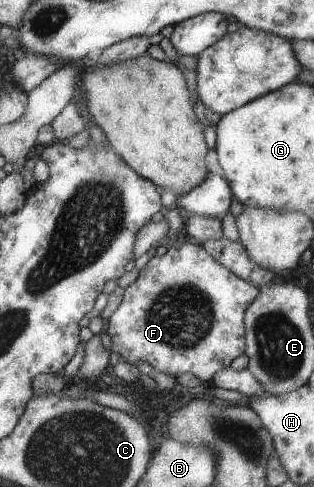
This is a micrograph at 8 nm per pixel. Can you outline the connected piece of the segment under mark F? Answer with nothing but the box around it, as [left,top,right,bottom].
[105,240,261,382]

